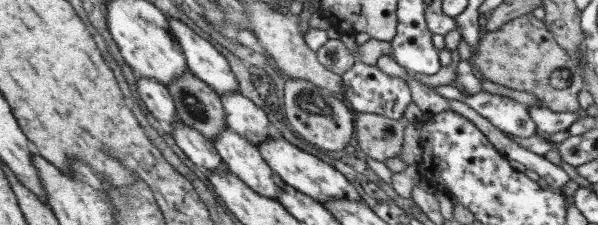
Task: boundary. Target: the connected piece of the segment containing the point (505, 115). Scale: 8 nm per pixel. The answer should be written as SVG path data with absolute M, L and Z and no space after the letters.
M439 85L433 90L449 100L463 101L504 133L517 137L531 137L536 133L536 125L528 112L528 106L511 97L483 90L475 95L465 95L453 85Z

